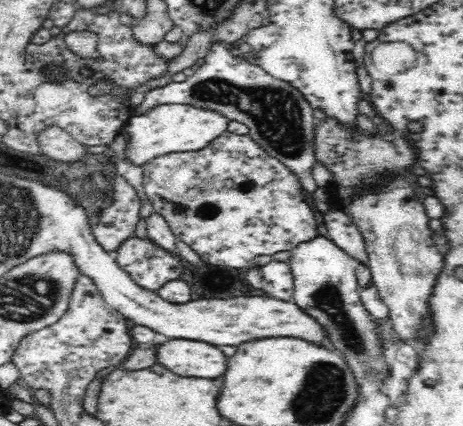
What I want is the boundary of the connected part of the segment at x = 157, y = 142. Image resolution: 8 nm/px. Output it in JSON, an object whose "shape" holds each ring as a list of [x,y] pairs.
{"shape":[[[163,104],[129,117],[125,126],[127,142],[124,159],[136,167],[169,153],[203,149],[217,136],[226,132],[228,120],[213,110],[201,110],[183,104]]]}

